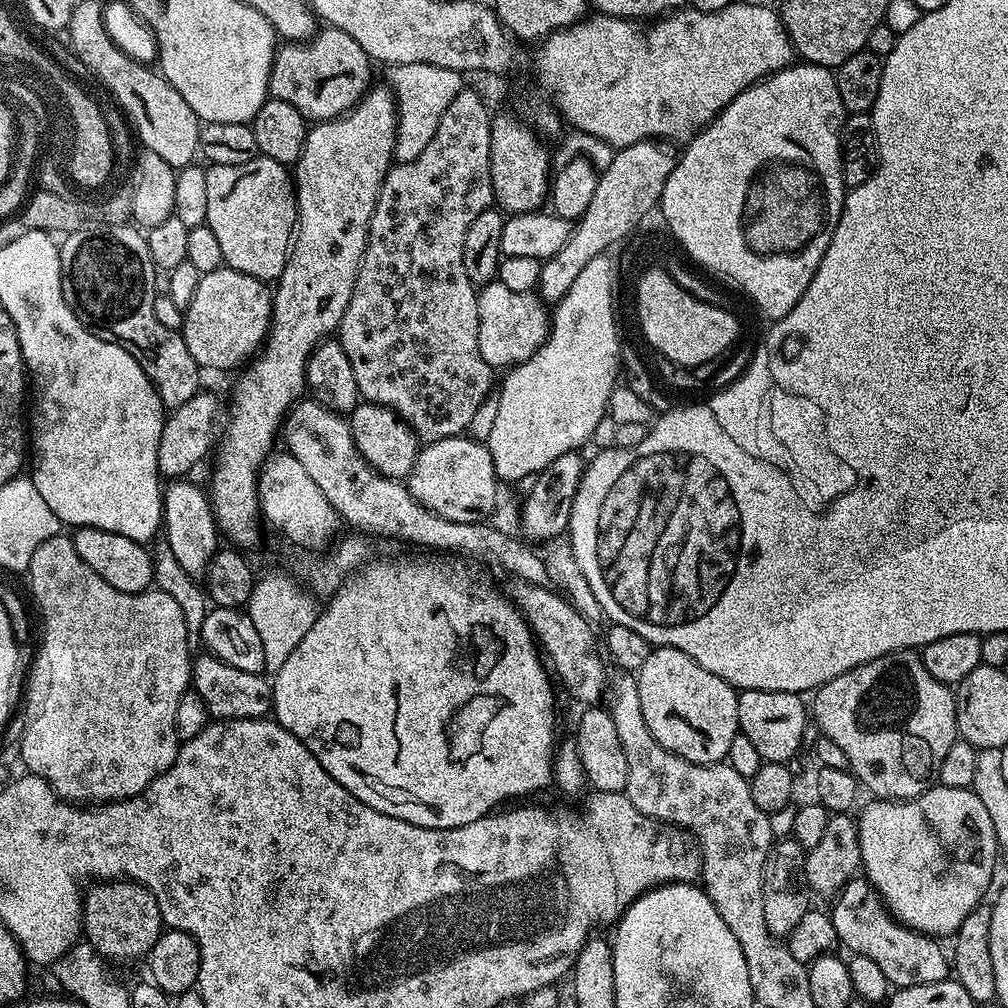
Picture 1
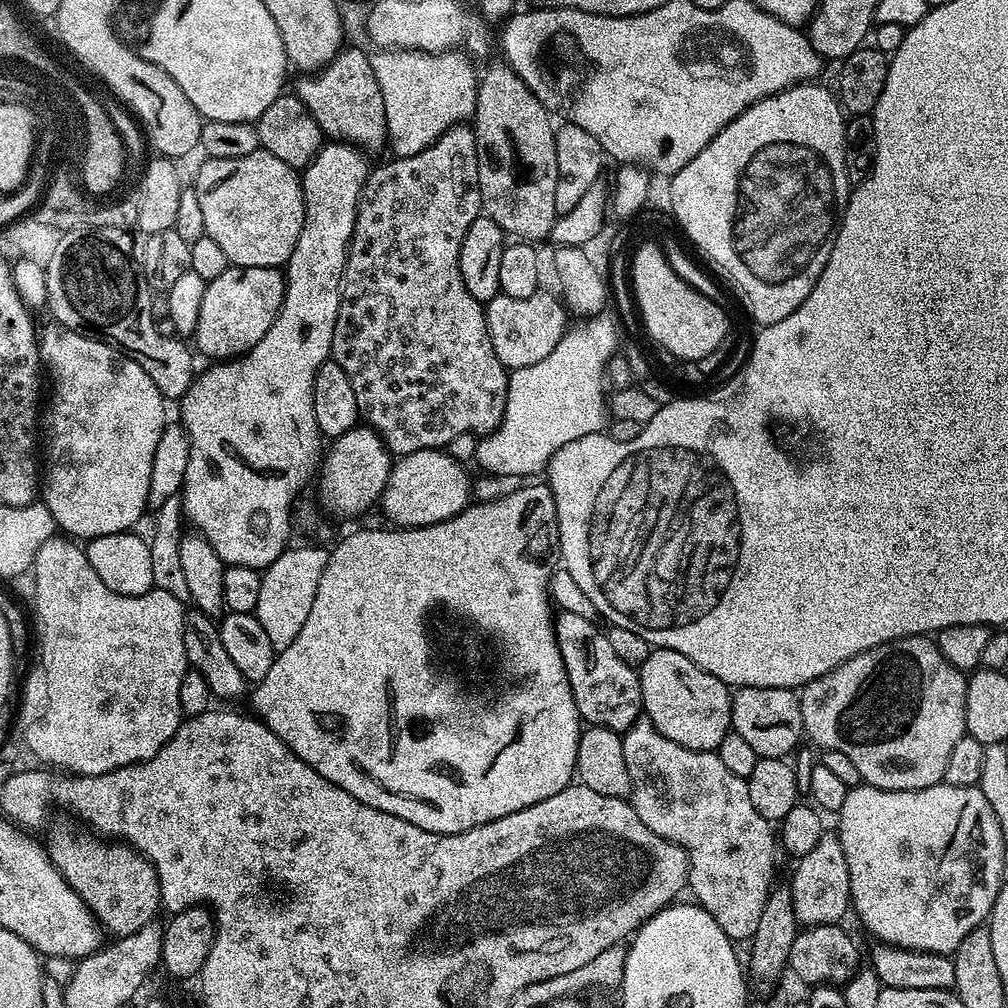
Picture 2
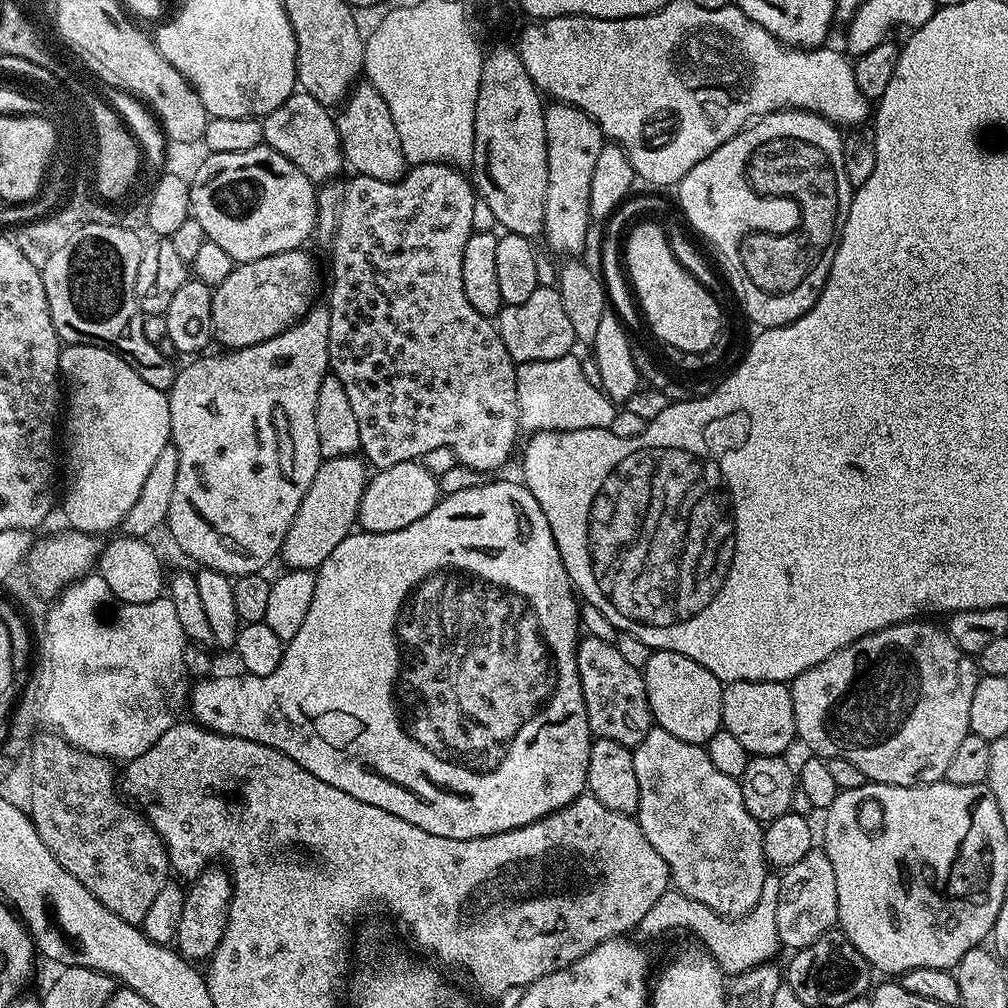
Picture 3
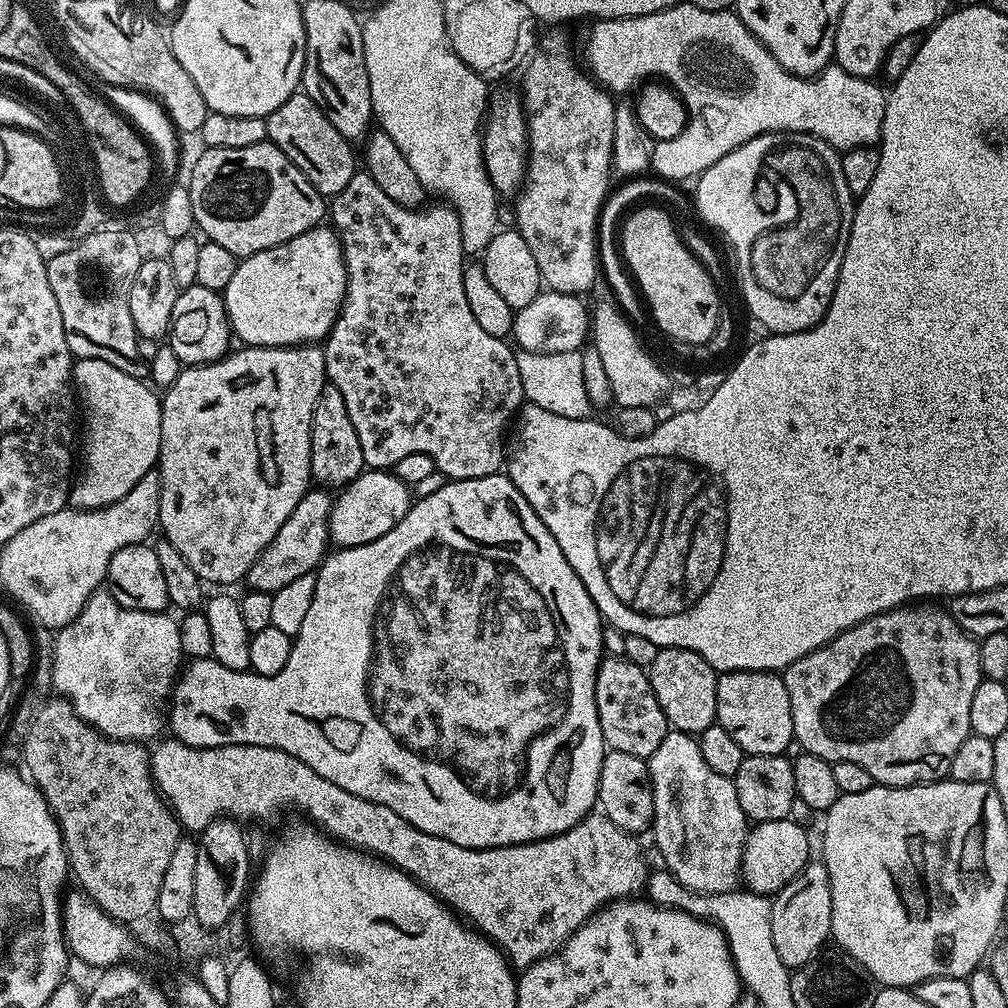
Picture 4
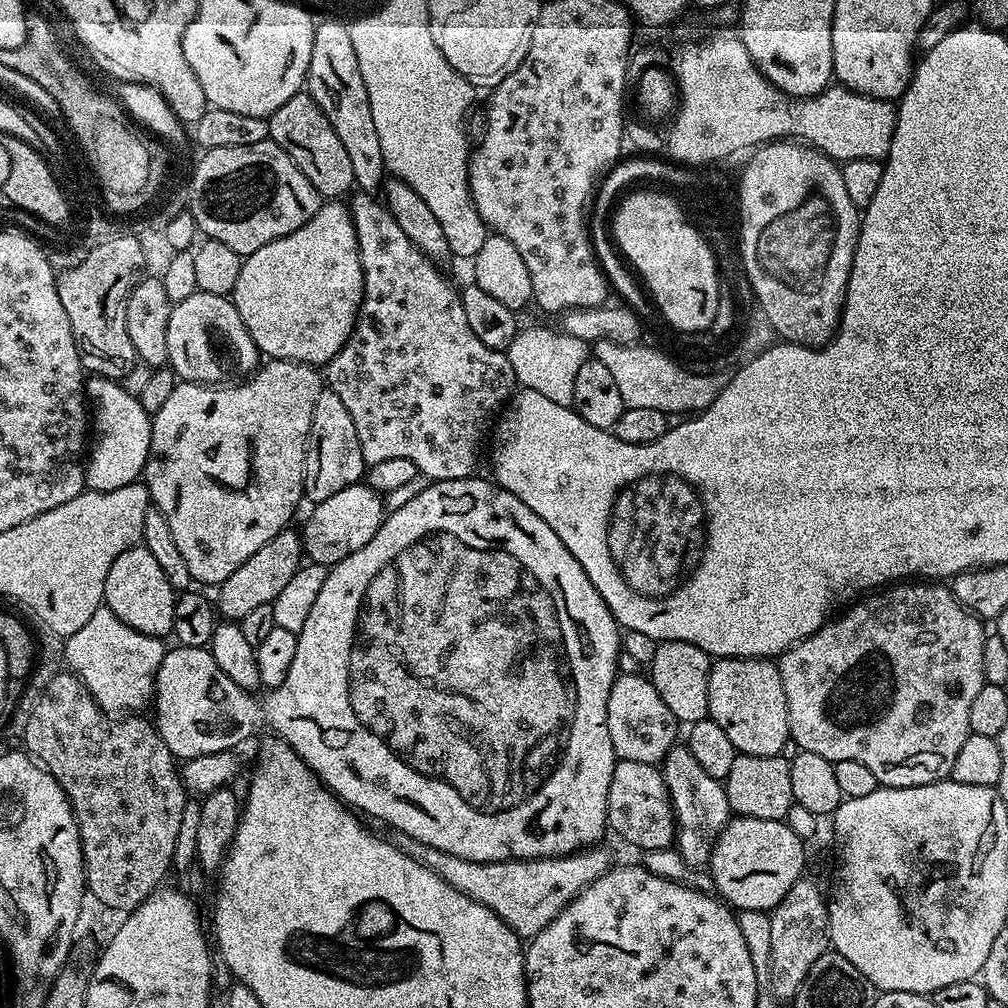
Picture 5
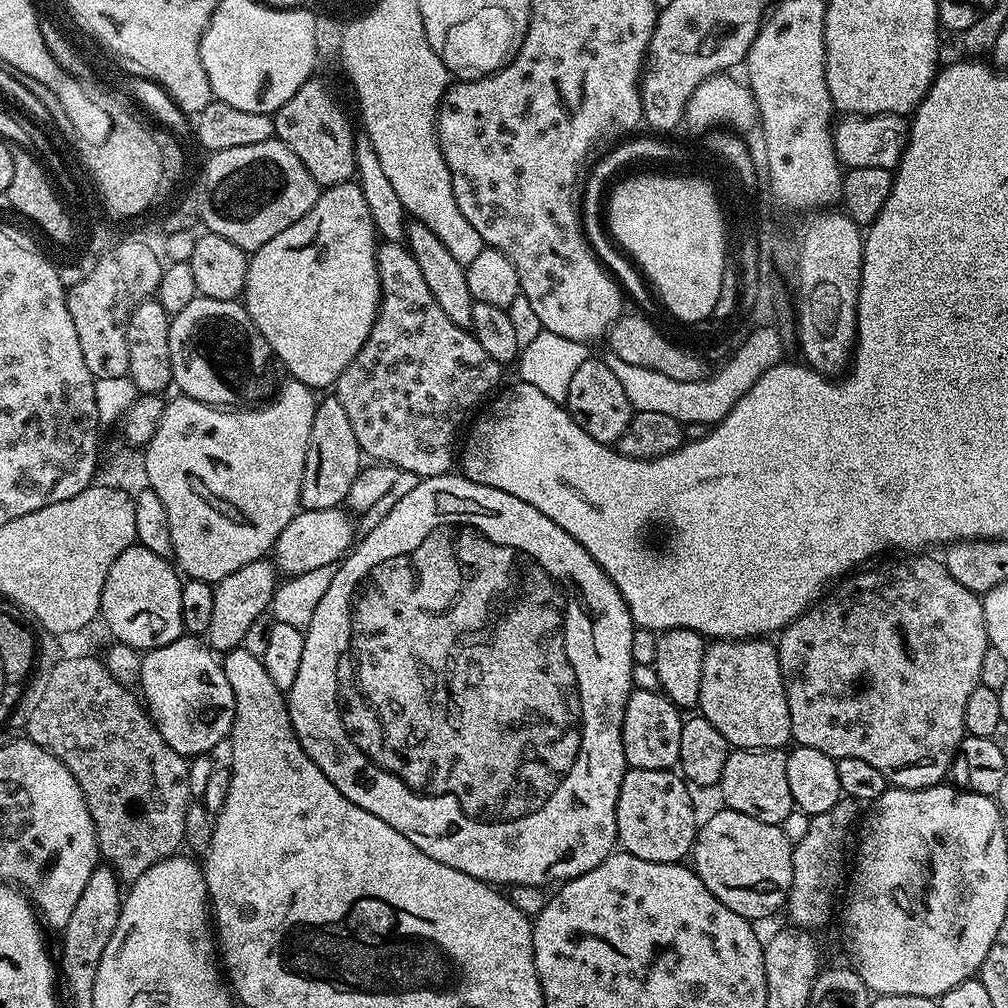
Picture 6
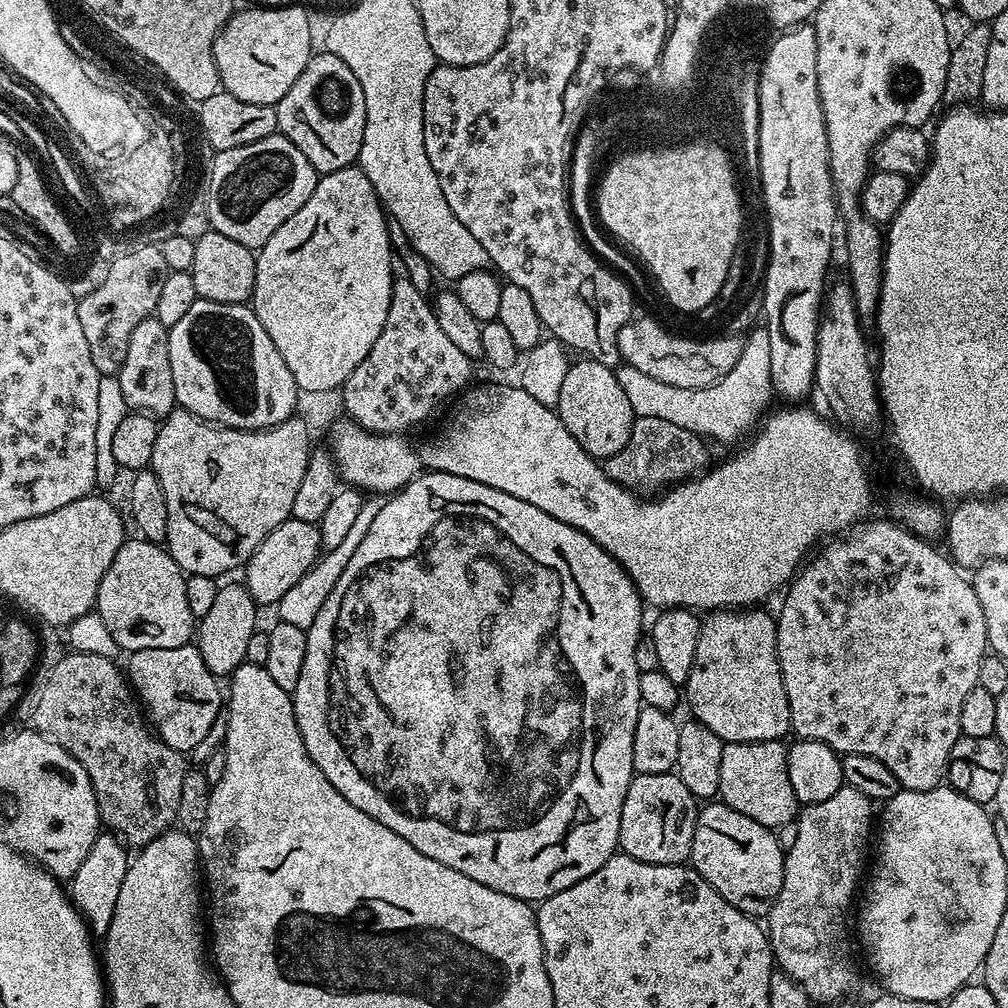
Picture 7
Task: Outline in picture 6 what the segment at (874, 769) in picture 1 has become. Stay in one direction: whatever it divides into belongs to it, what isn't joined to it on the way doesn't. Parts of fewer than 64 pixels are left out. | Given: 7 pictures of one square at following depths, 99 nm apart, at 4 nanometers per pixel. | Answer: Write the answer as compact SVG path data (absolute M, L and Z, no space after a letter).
M908 554L900 558L904 560L892 560L889 564L878 565L877 568L868 566L863 570L853 571L831 590L825 591L815 604L810 605L794 623L779 633L776 644L786 702L790 706L792 740L799 747L822 750L822 754L831 756L835 761L842 758L862 758L862 762L870 762L870 766L875 766L894 788L935 788L943 781L940 780L943 776L945 779L949 775L952 755L956 753L956 748L966 735L966 701L980 683L982 654L986 654L990 646L984 625L983 599L962 586L947 570L943 559L936 557L935 560L928 555L932 554Z

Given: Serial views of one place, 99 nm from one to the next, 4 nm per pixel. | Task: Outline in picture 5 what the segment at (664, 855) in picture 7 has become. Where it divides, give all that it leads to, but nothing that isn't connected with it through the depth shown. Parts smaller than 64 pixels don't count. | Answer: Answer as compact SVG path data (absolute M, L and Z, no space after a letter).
M617 760L614 776L610 778L608 828L644 852L673 847L676 818L672 815L672 799L668 796L663 771L657 765Z

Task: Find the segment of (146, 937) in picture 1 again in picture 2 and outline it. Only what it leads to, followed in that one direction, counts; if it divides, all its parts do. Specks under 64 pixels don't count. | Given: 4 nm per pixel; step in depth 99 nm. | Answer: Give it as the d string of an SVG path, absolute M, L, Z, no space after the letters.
M71 823L60 824L49 834L46 851L74 894L86 902L101 929L105 933L113 932L112 936L119 938L134 934L155 921L156 911L161 911L162 905L158 874L152 863L129 844L109 842L85 830L79 823Z

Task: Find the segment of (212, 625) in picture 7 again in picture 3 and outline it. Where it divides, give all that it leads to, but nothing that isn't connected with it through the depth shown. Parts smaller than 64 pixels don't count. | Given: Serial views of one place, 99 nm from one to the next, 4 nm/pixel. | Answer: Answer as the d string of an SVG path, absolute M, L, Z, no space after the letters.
M359 455L321 459L314 482L310 482L310 490L306 490L298 506L298 514L294 514L294 522L290 522L290 530L286 530L286 538L280 547L279 563L284 563L283 567L288 570L320 568L322 562L326 562L326 558L330 558L330 554L338 547L338 542L342 542L342 538L353 531L369 479L369 465Z

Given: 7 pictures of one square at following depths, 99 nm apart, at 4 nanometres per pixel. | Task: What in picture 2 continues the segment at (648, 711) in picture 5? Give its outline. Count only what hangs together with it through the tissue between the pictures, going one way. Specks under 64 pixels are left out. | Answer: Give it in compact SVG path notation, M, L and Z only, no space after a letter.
M557 611L554 616L554 627L556 630L556 641L558 642L558 650L562 654L562 666L566 666L566 678L570 682L570 694L574 696L574 706L578 710L581 721L585 725L594 727L594 728L605 728L606 730L614 730L618 733L625 733L628 730L628 727L634 723L635 720L641 719L642 709L644 703L642 702L642 690L640 689L640 678L637 672L637 669L631 664L622 662L622 658L618 658L618 653L610 647L610 638L608 637L607 631L602 627L599 628L599 623L587 620L582 618L581 615L570 614L563 611Z

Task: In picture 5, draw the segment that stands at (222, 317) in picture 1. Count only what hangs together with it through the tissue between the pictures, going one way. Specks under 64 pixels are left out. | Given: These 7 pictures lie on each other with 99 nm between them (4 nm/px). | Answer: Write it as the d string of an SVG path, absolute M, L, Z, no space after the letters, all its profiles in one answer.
M336 198L321 203L318 214L314 214L306 226L298 226L294 234L286 234L286 238L278 238L270 242L270 246L262 246L262 250L254 250L254 254L243 257L230 299L242 322L246 322L246 330L250 330L256 349L265 357L326 366L338 350L342 350L354 330L364 300L364 275L351 207L340 203L344 202Z

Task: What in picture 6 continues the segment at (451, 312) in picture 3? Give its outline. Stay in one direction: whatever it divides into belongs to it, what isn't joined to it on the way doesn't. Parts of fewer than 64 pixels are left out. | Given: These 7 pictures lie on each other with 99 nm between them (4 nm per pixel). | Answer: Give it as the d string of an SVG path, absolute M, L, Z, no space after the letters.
M398 242L381 243L376 249L376 265L380 279L380 305L376 311L374 326L370 330L362 350L358 350L358 354L354 354L354 362L350 362L350 366L346 366L346 370L342 370L342 374L337 378L334 395L338 398L338 402L342 402L342 407L346 410L346 418L350 418L350 426L354 429L354 438L358 438L360 451L369 461L379 462L381 465L392 465L400 472L412 472L418 478L443 476L453 471L454 457L458 452L458 444L455 444L456 431L460 427L462 427L461 429L465 427L464 415L475 404L482 403L484 399L487 401L497 391L496 383L500 380L502 366L494 358L490 358L490 354L486 354L486 350L482 350L482 346L478 346L471 331L459 328L457 324L450 322L450 318L446 318L446 314L439 309L438 302L434 302L434 294L430 294L426 281L422 279L422 270L418 270L418 262L414 262L407 247Z

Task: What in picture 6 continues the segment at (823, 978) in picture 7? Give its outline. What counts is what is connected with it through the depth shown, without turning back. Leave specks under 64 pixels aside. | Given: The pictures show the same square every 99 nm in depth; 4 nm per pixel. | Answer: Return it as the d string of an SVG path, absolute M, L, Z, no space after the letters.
M844 798L839 804L830 806L826 814L811 817L809 830L802 842L795 844L792 849L792 885L788 891L786 913L792 919L789 921L801 929L822 927L832 912L832 895L839 888L841 891L842 881L846 876L844 847L848 844L848 831L856 820L856 808L853 801Z

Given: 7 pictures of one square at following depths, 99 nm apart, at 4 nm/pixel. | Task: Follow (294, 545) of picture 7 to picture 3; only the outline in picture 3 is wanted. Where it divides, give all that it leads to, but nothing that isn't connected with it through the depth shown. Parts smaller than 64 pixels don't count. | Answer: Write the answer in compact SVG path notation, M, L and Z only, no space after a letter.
M407 460L398 462L398 466L379 469L369 479L366 490L362 494L358 524L365 532L389 532L402 530L402 526L410 526L410 522L418 522L422 514L430 514L442 493L440 481L423 462Z

